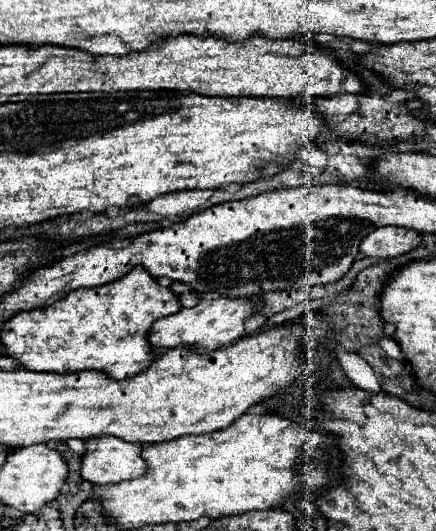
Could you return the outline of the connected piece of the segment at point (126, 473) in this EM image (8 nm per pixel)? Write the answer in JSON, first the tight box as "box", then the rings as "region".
{"box":[81,436,147,486],"region":[[[115,436],[91,438],[83,454],[81,476],[99,486],[141,478],[147,472],[141,450],[143,444],[123,442]]]}

